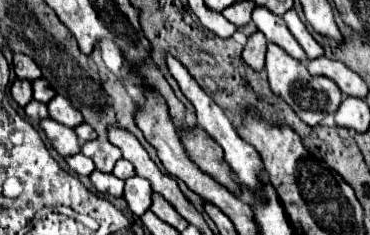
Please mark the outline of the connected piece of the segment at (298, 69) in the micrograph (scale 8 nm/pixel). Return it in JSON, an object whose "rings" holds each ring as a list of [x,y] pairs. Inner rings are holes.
{"rings":[[[268,43],[268,53],[266,53],[266,73],[268,73],[268,81],[270,81],[270,87],[272,91],[282,97],[296,113],[298,117],[314,127],[314,125],[320,125],[322,119],[328,115],[328,113],[336,113],[336,109],[340,107],[340,101],[342,101],[342,95],[340,95],[340,89],[334,81],[330,81],[328,77],[312,77],[308,71],[306,71],[306,65],[296,61],[294,57],[286,55],[286,51],[282,51],[278,45],[274,43]]]}

